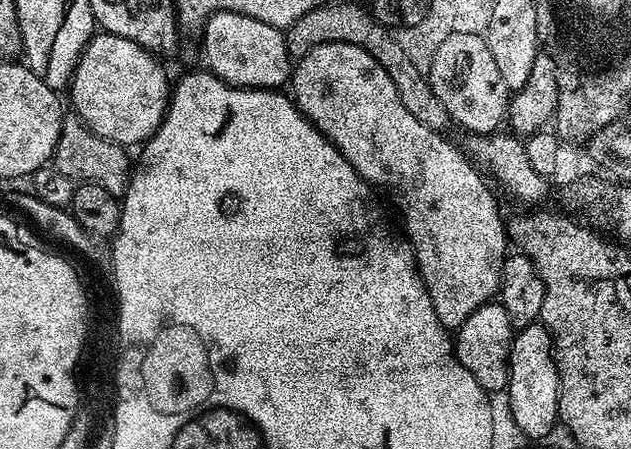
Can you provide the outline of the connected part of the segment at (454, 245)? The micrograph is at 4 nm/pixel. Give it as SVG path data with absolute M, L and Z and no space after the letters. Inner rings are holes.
M336 41L321 43L315 45L313 51L309 51L304 57L298 58L291 71L289 93L295 106L309 118L316 129L324 133L328 141L334 143L337 151L341 151L341 155L345 155L347 162L358 171L360 177L368 181L378 192L380 189L381 192L391 196L392 203L399 208L399 213L403 216L404 230L402 229L402 232L411 242L411 249L415 253L415 262L419 268L419 274L429 291L429 299L433 299L433 311L437 311L437 319L441 319L441 323L447 330L459 330L465 323L465 319L469 319L469 315L473 315L473 311L477 311L477 307L486 305L498 294L503 260L509 256L509 248L507 249L509 238L505 228L505 217L503 221L502 215L499 214L499 201L495 198L494 191L483 182L484 174L476 168L471 158L460 146L458 149L453 142L446 141L446 136L443 133L425 127L425 123L421 123L421 119L416 119L405 108L405 103L401 103L401 95L397 95L397 87L393 87L393 79L389 79L389 71L385 71L385 67L381 67L381 63L377 63L377 59L373 59L373 55L369 55L369 51L365 51L361 47L353 47L353 43L337 43Z

